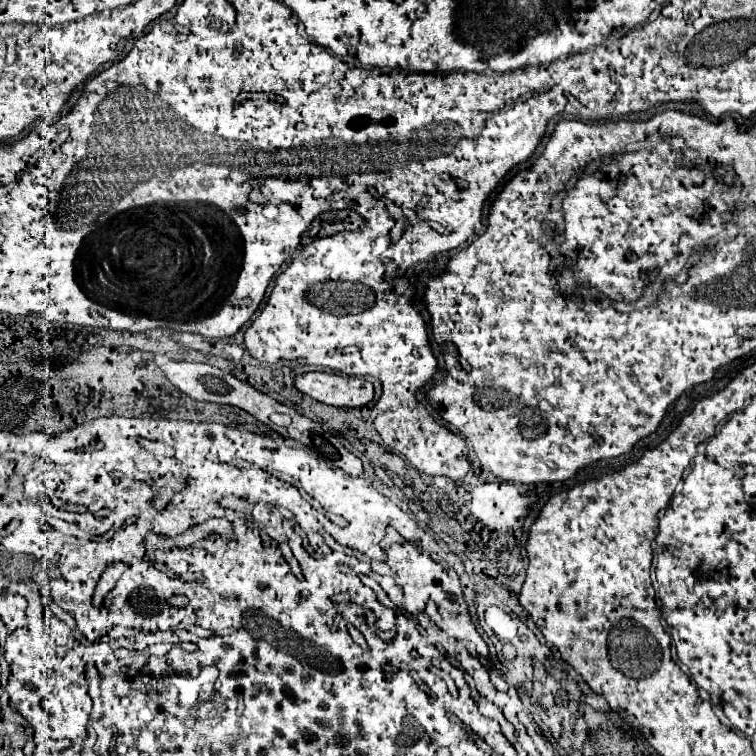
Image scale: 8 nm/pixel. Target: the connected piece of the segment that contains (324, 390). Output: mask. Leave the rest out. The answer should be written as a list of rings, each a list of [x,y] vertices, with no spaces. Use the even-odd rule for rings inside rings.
[[[307,372],[295,378],[295,386],[313,400],[337,408],[361,408],[373,400],[373,384],[365,378]]]

